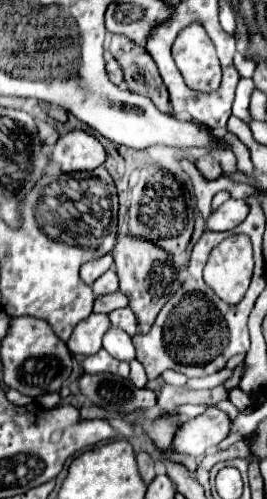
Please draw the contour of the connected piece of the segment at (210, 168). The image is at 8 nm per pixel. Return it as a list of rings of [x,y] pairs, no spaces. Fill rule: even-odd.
[[[205,155],[205,157],[197,159],[195,165],[205,179],[219,179],[221,177],[221,167],[219,167],[217,159],[213,159],[211,155]]]

